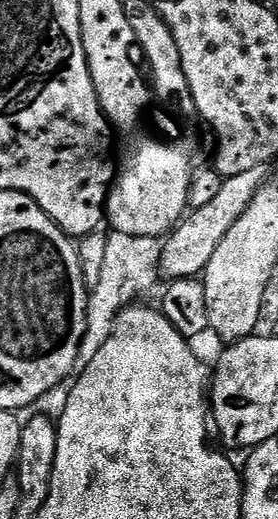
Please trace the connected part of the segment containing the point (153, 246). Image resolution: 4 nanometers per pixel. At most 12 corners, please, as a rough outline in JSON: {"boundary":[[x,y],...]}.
{"boundary":[[107,236],[89,291],[81,364],[110,337],[128,287],[158,280],[163,242]]}

